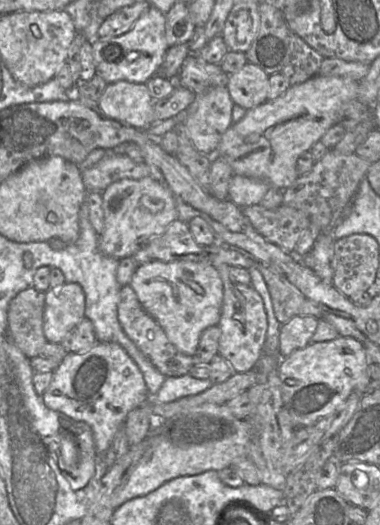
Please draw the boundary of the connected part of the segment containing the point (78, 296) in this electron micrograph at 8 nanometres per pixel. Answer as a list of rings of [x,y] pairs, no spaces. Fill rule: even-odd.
[[[65,282],[45,292],[43,330],[48,342],[62,342],[85,317],[85,293],[78,283]]]

